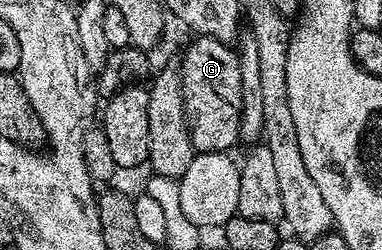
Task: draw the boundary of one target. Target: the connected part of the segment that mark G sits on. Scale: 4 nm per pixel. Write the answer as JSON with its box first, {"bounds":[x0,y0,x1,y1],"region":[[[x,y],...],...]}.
{"bounds":[181,35,241,152],"region":[[[200,35],[187,47],[181,62],[181,74],[183,77],[183,111],[187,114],[187,130],[191,133],[191,144],[195,146],[196,152],[230,152],[234,143],[240,142],[239,118],[241,117],[241,69],[239,68],[239,56],[228,44],[217,41],[211,35]]]}

